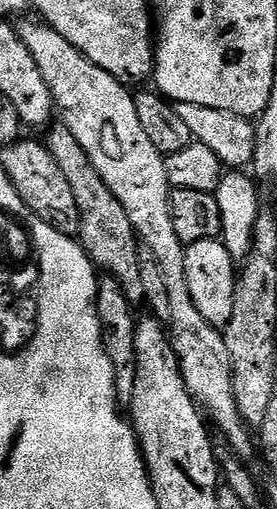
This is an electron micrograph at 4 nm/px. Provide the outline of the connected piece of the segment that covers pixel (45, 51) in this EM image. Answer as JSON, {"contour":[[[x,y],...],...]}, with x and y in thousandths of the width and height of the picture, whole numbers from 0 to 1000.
{"contour":[[[148,37],[61,41],[58,61],[72,83],[101,90],[101,106],[116,106],[116,122],[144,138],[144,153],[159,153],[159,169],[195,194],[195,210],[217,222],[220,242],[260,255],[260,271],[303,287],[303,303],[347,326],[347,342],[375,350],[375,365],[419,381],[433,405],[462,420],[462,436],[477,436],[484,460],[520,481],[538,501],[578,523],[578,538],[592,538],[592,556],[606,570],[606,595],[621,607],[621,625],[606,633],[606,650],[621,688],[635,688],[635,703],[650,711],[650,727],[664,735],[664,750],[679,758],[686,778],[718,804],[751,819],[755,831],[780,843],[783,855],[816,866],[823,878],[863,900],[892,900],[924,888],[924,864],[910,859],[906,843],[892,841],[866,806],[852,798],[852,774],[845,772],[845,745],[838,743],[838,703],[823,703],[823,680],[809,680],[801,662],[805,646],[787,644],[722,609],[708,609],[708,593],[693,593],[693,570],[679,570],[679,538],[671,536],[675,481],[650,475],[635,452],[621,444],[621,420],[614,418],[617,365],[606,358],[606,334],[599,332],[599,308],[563,287],[549,287],[534,263],[520,263],[520,248],[505,248],[505,224],[491,224],[487,183],[466,181],[458,167],[422,157],[390,138],[361,138],[314,114],[245,75],[231,75],[209,61]]]}

